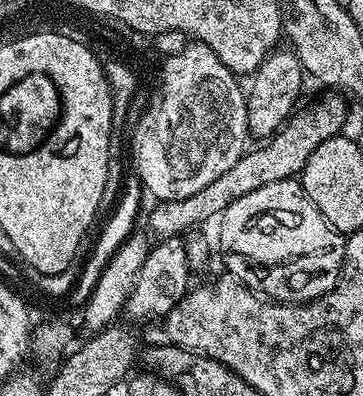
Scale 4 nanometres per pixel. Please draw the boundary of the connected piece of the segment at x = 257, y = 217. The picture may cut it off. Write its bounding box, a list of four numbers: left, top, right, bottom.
[218,178,345,289]

